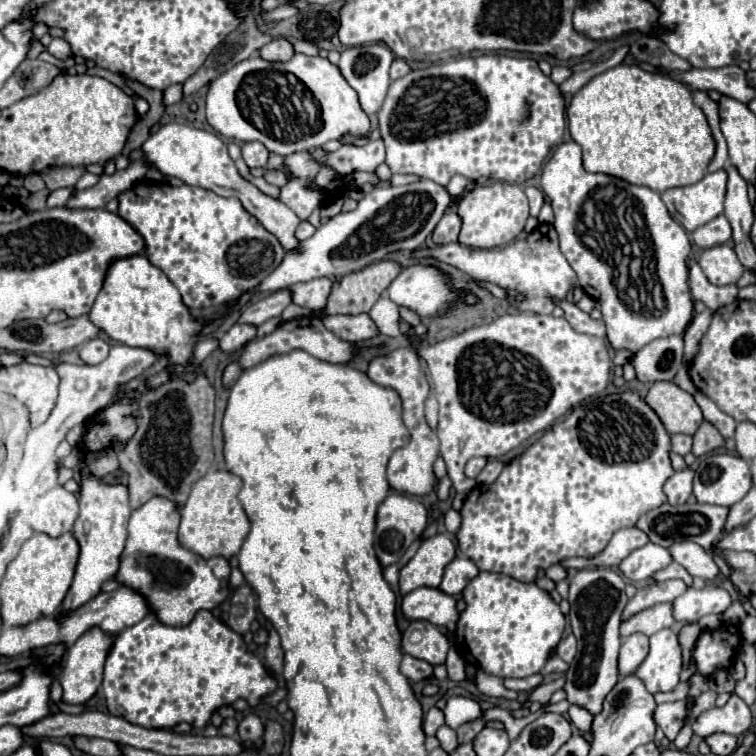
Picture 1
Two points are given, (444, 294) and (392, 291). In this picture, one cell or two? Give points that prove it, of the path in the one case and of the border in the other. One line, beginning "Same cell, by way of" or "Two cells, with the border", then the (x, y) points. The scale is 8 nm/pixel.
Same cell, by way of (420, 293), (401, 293)

